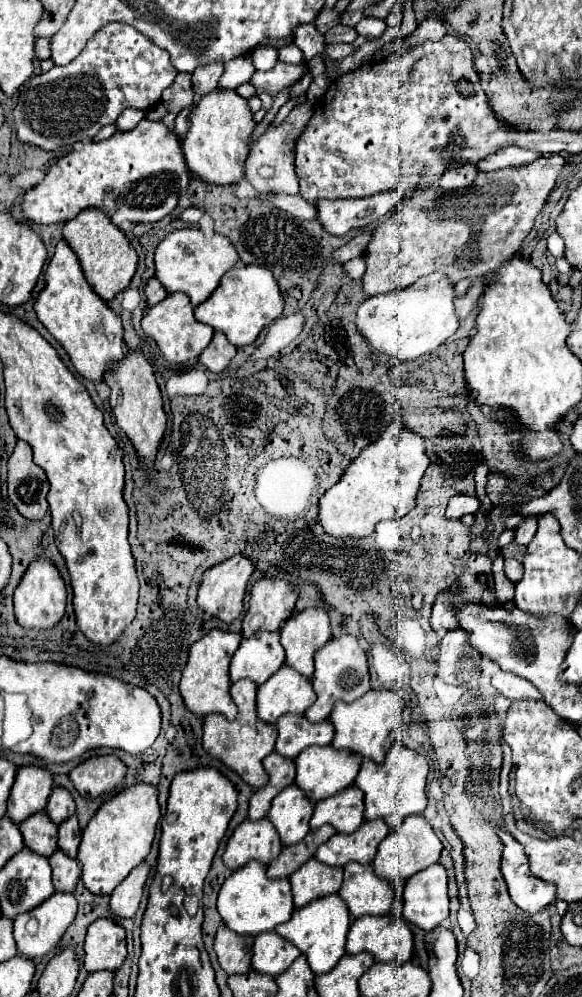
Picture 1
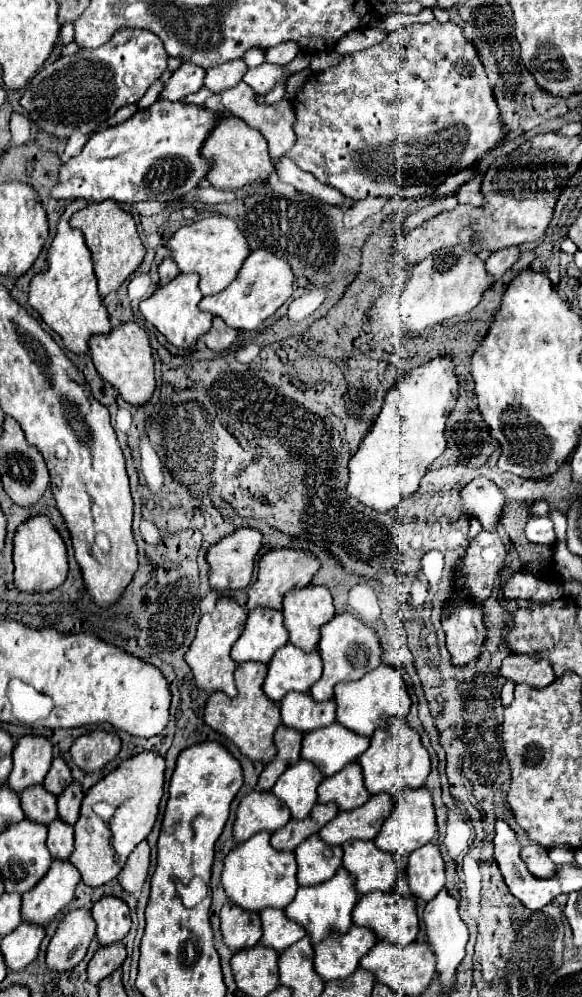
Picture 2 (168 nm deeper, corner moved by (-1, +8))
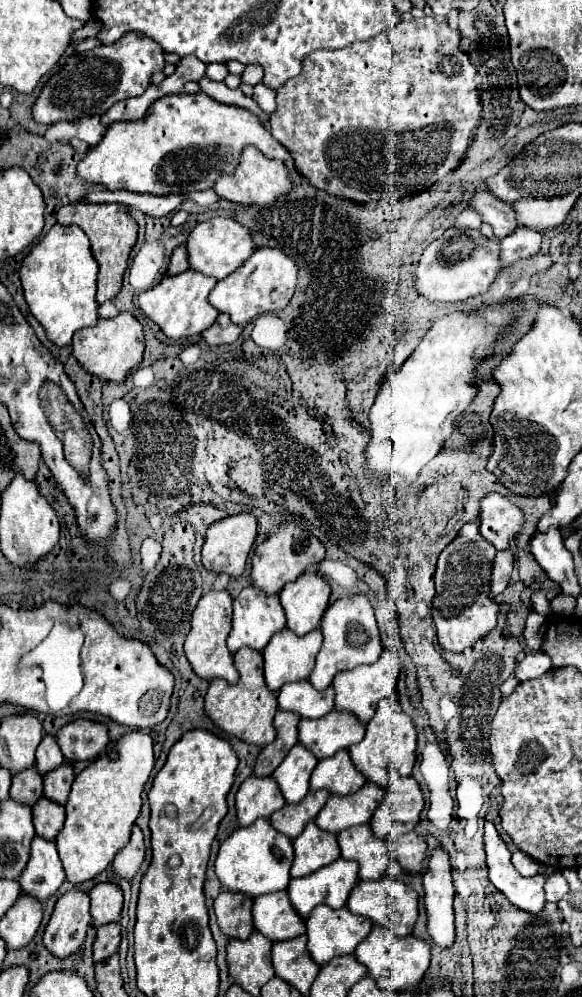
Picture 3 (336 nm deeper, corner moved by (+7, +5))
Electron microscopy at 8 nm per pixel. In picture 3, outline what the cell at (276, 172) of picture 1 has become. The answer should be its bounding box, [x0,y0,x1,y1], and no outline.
[198,76,268,124]

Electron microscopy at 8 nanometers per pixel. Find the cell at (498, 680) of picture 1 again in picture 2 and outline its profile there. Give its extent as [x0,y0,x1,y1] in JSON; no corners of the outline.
[502,655,556,687]

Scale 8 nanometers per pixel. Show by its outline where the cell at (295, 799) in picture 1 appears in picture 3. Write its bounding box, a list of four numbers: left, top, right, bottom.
[272,746,316,804]

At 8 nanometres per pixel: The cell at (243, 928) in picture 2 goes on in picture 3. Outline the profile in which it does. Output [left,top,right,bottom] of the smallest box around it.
[214,892,254,940]

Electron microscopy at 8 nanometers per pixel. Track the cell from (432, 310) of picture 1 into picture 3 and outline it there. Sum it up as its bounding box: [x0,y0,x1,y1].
[414,228,500,302]

